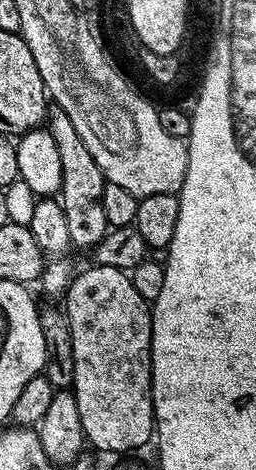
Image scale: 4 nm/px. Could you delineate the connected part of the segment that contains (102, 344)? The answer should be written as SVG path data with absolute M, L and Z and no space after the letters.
M94 264L88 265L88 270L83 270L74 275L71 280L71 287L65 295L65 313L69 320L69 328L73 336L73 368L75 369L75 384L73 393L77 400L77 412L81 412L81 428L84 439L91 442L99 450L108 450L111 454L123 454L126 450L139 450L147 441L152 441L155 434L155 409L151 403L151 311L149 302L142 298L137 292L134 284L131 283L131 275L126 270L119 270L117 267L103 267Z

